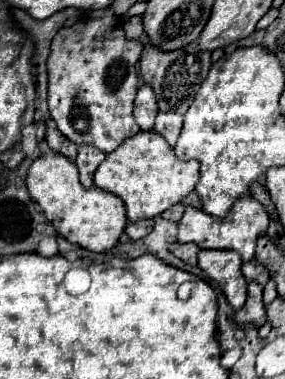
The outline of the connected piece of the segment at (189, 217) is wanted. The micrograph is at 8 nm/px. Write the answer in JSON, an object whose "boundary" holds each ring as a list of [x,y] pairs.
{"boundary":[[[250,194],[246,196],[240,196],[230,212],[224,216],[224,218],[214,218],[210,214],[206,214],[204,210],[196,210],[192,206],[186,206],[184,208],[184,216],[180,218],[178,222],[178,242],[182,244],[196,244],[198,248],[216,248],[216,250],[236,250],[240,252],[242,260],[248,262],[254,258],[254,248],[256,248],[256,240],[258,240],[258,234],[266,232],[268,228],[268,212],[264,210],[264,206],[254,200]]]}

